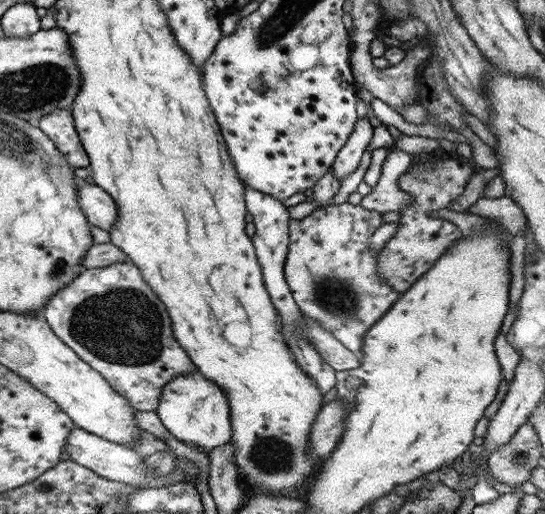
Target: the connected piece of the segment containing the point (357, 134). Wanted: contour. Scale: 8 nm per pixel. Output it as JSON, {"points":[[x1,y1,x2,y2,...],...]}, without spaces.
{"points":[[363,117,356,120,352,132,336,153,336,158,331,165,330,170,336,180,341,180,356,171,365,147,370,142,372,129,368,118]]}

